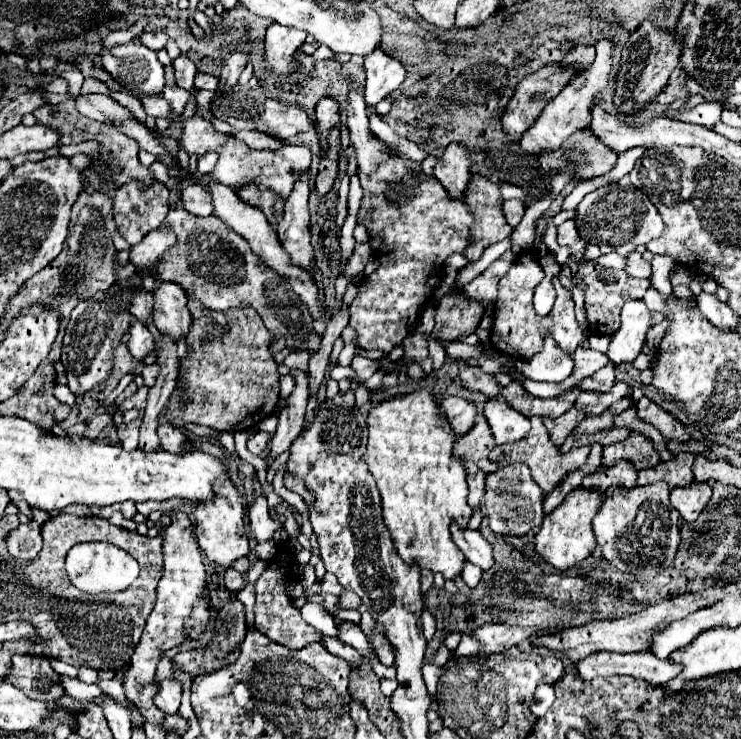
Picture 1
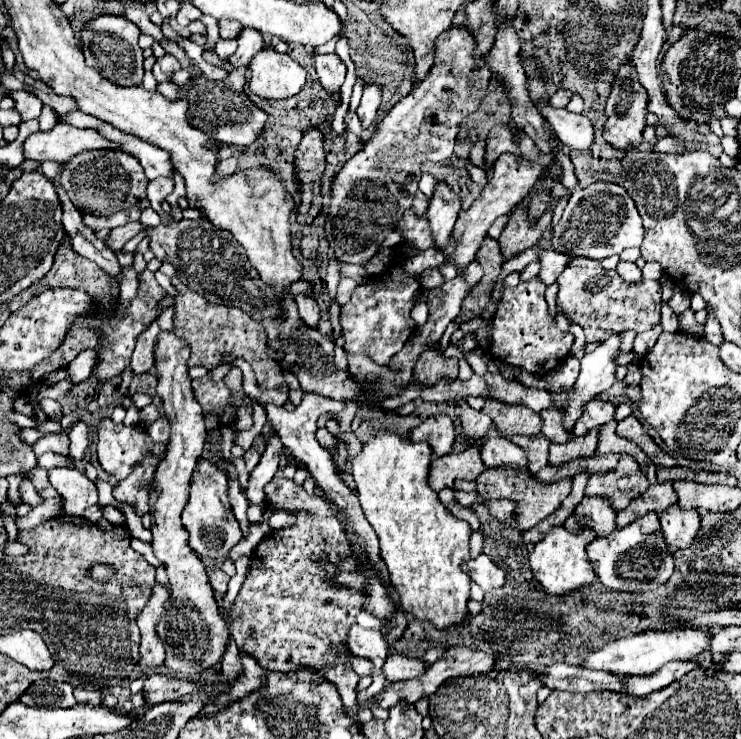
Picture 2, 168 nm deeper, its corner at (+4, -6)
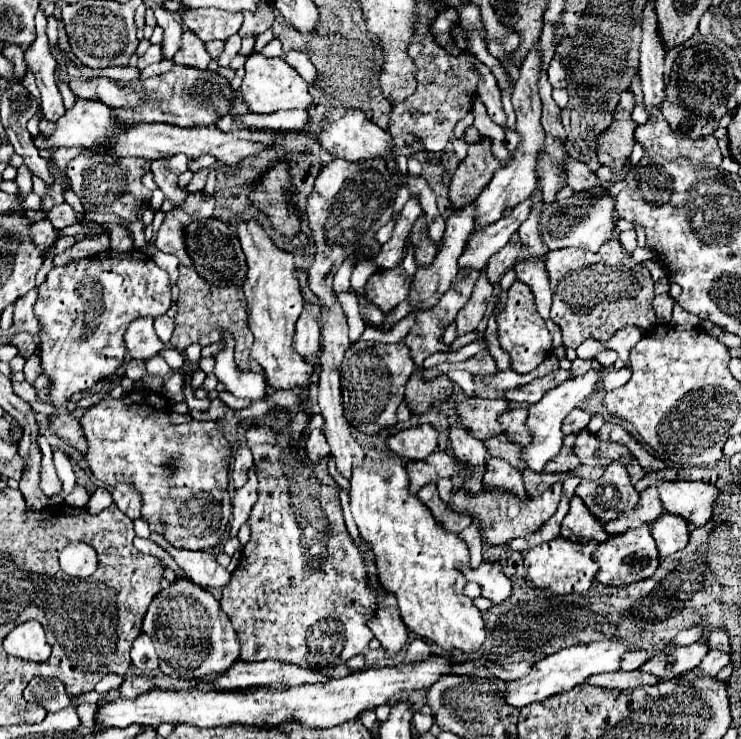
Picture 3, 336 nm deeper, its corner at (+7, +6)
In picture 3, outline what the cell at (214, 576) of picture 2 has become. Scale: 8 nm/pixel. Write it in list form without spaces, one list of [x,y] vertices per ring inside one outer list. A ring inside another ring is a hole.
[[[152,532],[149,539],[164,548],[177,562],[177,566],[201,588],[223,588],[231,574],[215,562],[215,556],[211,552],[203,550],[177,550],[169,544],[161,534]]]

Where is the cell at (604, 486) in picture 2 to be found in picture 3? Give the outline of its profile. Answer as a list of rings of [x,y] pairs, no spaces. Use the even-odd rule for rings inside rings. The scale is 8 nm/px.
[[[609,464],[597,482],[583,480],[575,494],[601,524],[617,520],[639,502],[639,494],[629,484],[629,474],[621,464]]]

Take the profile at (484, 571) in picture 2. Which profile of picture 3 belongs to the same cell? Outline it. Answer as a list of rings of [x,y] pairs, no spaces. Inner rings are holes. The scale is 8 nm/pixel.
[[[481,562],[479,568],[465,568],[465,578],[471,582],[477,582],[483,592],[481,596],[491,600],[493,606],[505,602],[511,596],[511,580],[501,572],[497,564]]]

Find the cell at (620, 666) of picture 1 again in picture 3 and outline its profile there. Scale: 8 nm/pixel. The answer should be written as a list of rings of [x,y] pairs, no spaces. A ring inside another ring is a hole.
[[[689,644],[689,646],[667,646],[667,654],[659,652],[655,658],[641,666],[643,672],[649,672],[661,680],[683,676],[685,672],[697,668],[709,648],[705,644]]]

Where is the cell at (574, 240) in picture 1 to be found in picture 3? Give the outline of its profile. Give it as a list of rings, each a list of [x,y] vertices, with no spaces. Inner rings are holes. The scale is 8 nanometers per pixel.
[[[521,262],[519,266],[515,266],[515,274],[519,282],[527,284],[533,290],[537,310],[543,316],[543,320],[547,320],[551,310],[551,290],[549,290],[549,276],[545,276],[543,262],[539,262],[537,266],[533,262]]]

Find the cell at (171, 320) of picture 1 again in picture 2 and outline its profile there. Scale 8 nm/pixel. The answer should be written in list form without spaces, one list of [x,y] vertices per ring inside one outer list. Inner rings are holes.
[[[172,330],[160,332],[154,346],[154,358],[156,358],[154,370],[158,378],[156,394],[162,398],[164,416],[170,422],[168,450],[154,474],[156,488],[160,488],[160,492],[150,494],[150,514],[152,514],[152,534],[154,534],[152,548],[156,558],[166,566],[170,588],[172,588],[172,600],[168,600],[168,608],[160,618],[158,634],[166,646],[164,664],[170,668],[168,672],[176,678],[192,680],[196,672],[204,672],[220,662],[228,640],[228,626],[214,600],[214,590],[208,582],[204,564],[188,546],[188,532],[180,522],[182,508],[188,502],[190,478],[194,466],[198,464],[198,458],[204,452],[206,428],[204,428],[202,406],[194,398],[192,380],[188,376],[190,346],[186,344],[186,340],[176,338]]]

